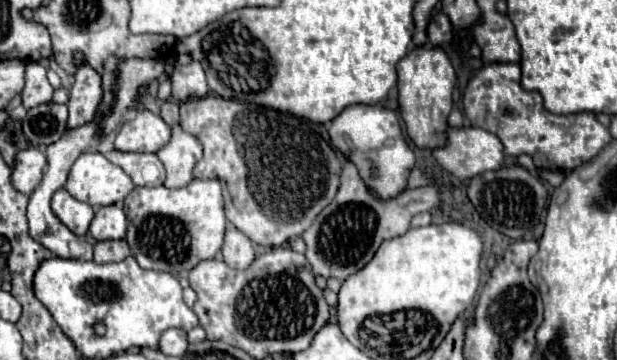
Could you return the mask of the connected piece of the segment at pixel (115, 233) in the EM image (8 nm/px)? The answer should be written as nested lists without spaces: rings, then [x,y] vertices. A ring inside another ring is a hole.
[[[120,204],[102,206],[90,224],[90,234],[96,240],[118,240],[126,236],[126,216]]]

